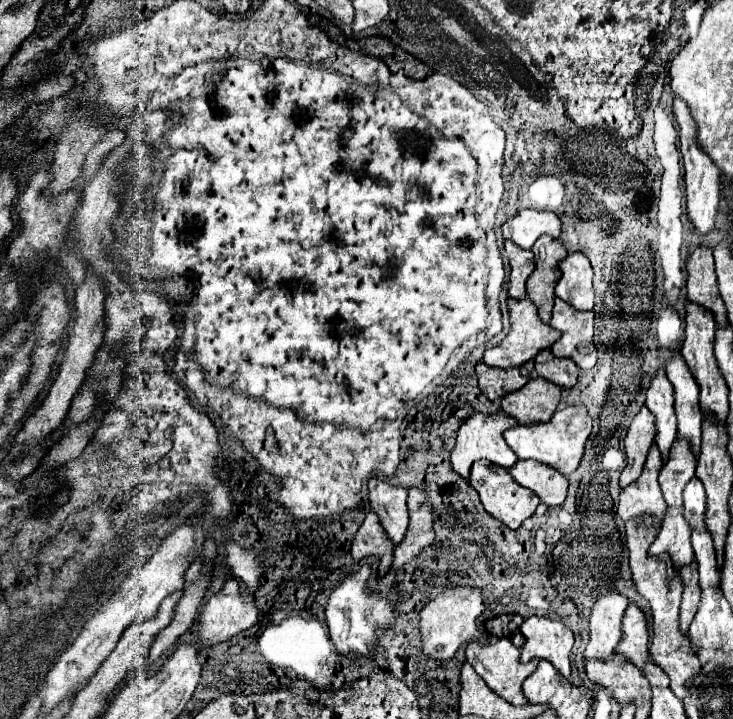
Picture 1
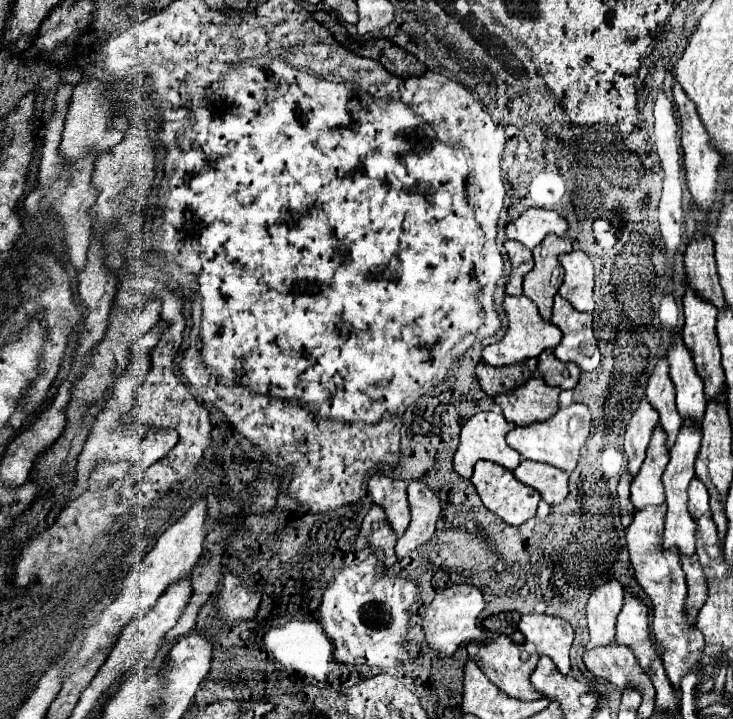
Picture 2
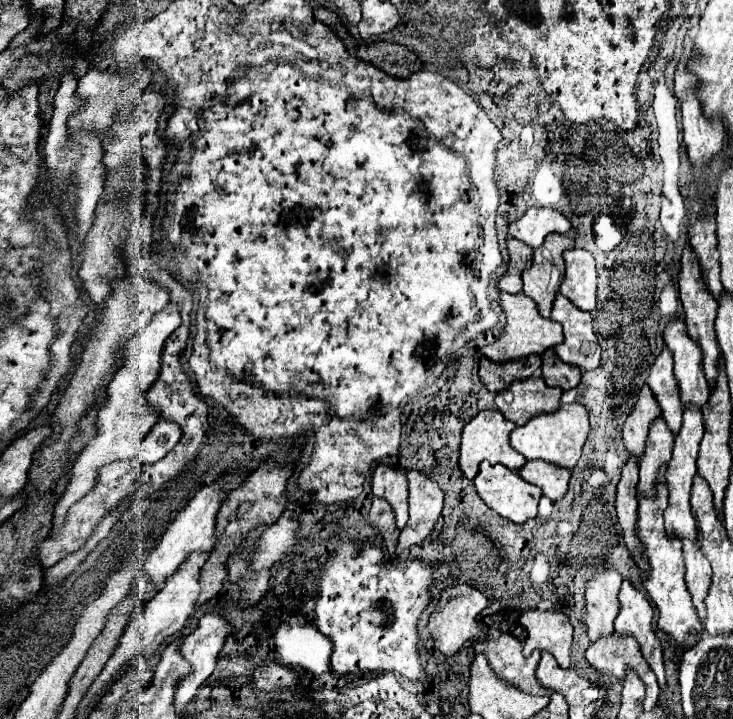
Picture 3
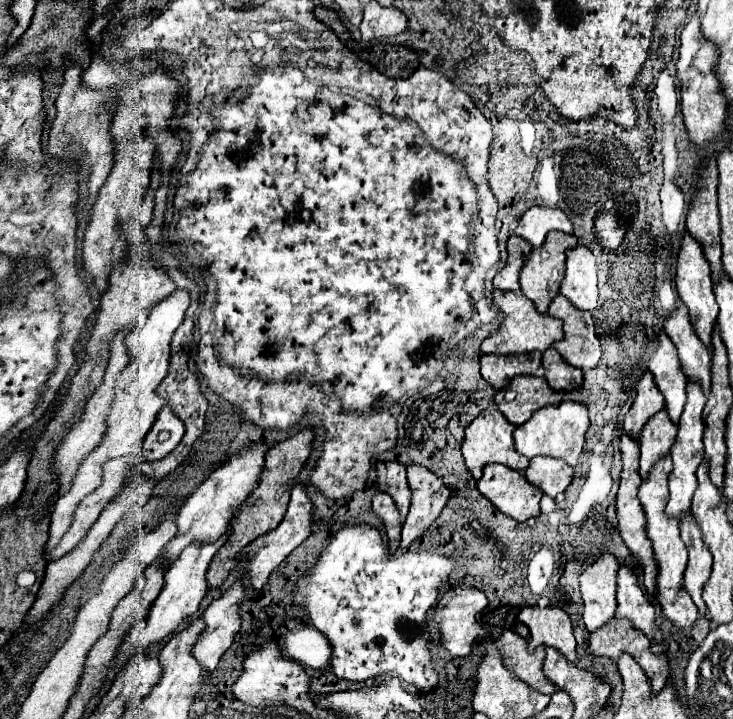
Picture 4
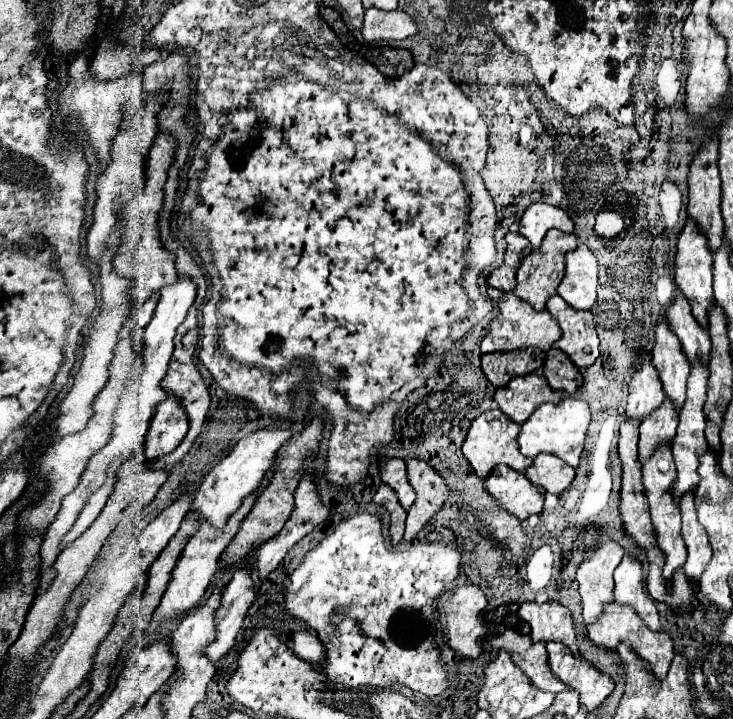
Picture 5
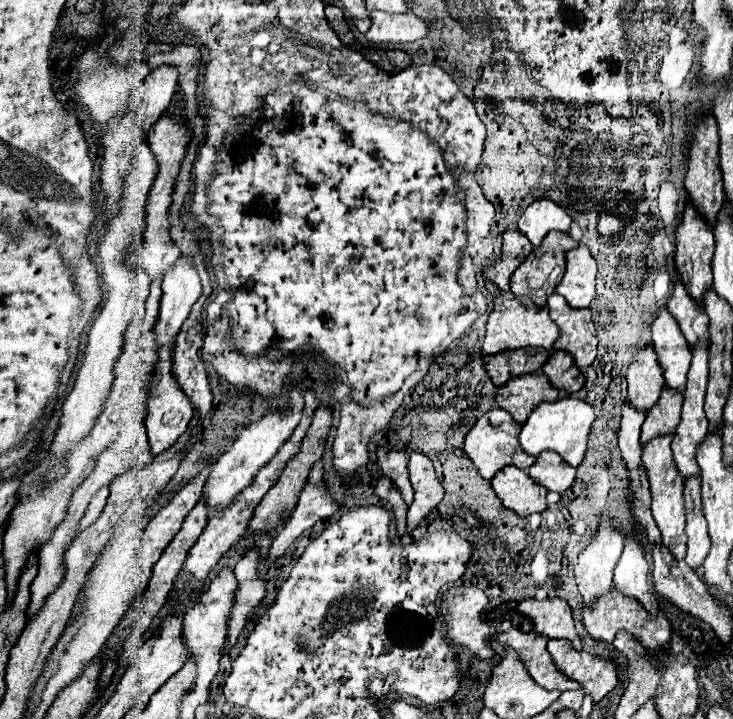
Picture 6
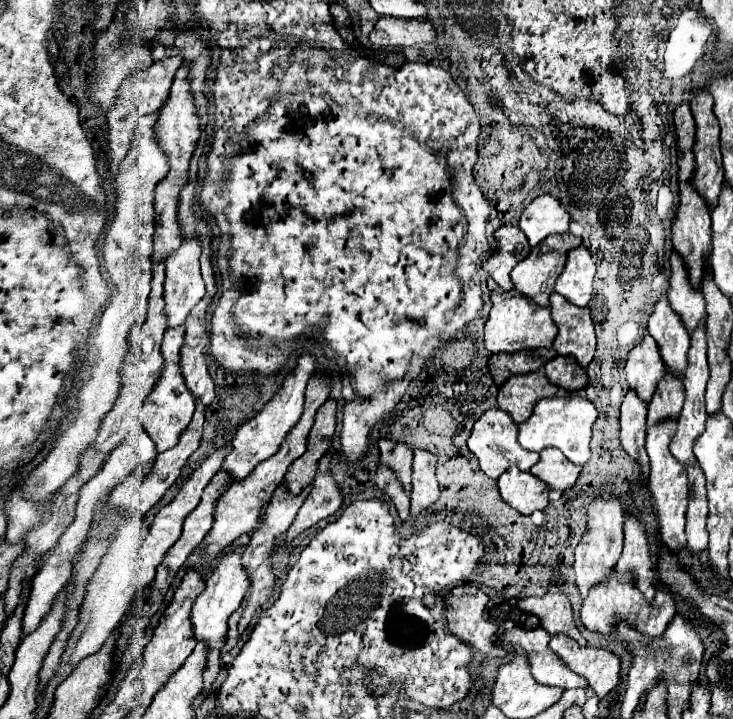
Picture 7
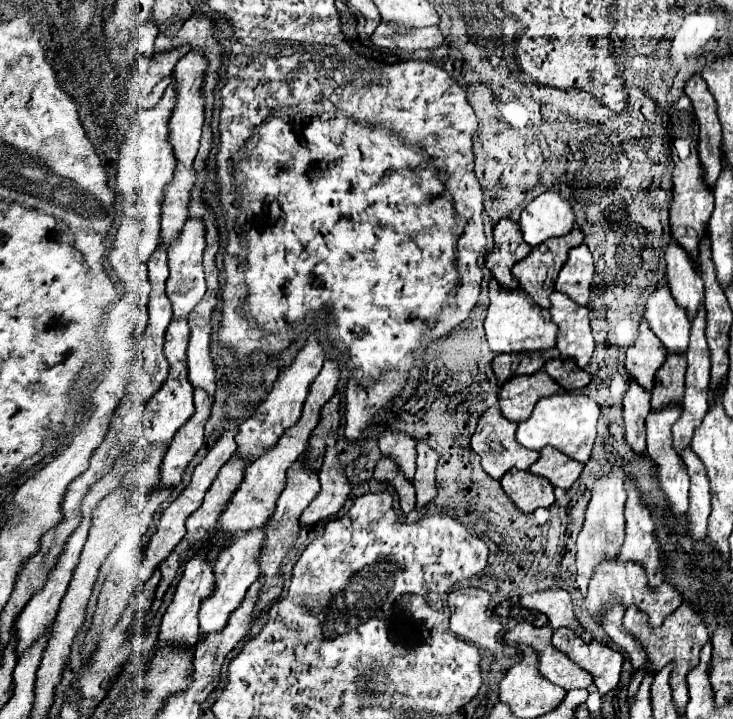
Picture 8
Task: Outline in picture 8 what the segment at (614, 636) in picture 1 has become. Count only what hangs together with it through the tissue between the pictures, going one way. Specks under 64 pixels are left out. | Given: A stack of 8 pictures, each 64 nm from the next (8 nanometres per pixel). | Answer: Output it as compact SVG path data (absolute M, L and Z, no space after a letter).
M614 468L610 474L602 476L594 490L586 510L584 526L576 540L576 584L580 590L588 590L588 582L594 576L594 570L600 562L616 558L620 554L624 542L624 502L626 502L626 488L624 488L624 472Z

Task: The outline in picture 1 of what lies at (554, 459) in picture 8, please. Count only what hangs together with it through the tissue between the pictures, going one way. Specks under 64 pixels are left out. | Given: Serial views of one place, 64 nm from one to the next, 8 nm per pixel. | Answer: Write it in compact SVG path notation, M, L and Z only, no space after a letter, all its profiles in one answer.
M518 460L510 468L510 476L524 488L532 490L546 506L556 508L564 502L568 480L550 466L536 460Z

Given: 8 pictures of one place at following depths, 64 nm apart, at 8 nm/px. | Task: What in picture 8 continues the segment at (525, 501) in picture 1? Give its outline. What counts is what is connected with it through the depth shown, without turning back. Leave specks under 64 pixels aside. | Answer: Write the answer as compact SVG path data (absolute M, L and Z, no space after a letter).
M518 468L508 470L500 480L506 496L522 510L534 512L536 508L548 508L554 502L554 488L546 478Z

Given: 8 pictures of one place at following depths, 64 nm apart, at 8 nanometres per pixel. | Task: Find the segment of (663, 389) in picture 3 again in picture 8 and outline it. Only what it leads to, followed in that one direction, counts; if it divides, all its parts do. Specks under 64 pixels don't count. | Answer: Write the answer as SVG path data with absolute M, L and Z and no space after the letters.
M666 280L660 282L658 292L650 296L646 314L652 332L660 338L666 348L666 354L686 354L688 348L688 334L690 334L690 320L682 308L676 306Z

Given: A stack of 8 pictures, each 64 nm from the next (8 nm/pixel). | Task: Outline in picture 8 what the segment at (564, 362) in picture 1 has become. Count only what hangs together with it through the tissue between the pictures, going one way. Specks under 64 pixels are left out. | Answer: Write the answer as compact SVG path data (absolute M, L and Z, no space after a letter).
M554 358L554 360L548 360L544 370L546 370L546 374L556 384L560 384L568 392L584 388L592 380L592 376L586 370L578 368L572 358Z

